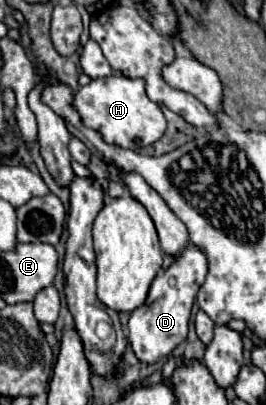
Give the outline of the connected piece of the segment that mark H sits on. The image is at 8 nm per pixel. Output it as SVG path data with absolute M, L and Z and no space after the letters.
M123 75L93 79L91 83L75 91L73 107L81 115L85 127L99 131L105 143L113 143L123 149L139 151L141 147L147 147L161 139L167 127L161 107L147 97L143 79L125 79Z

